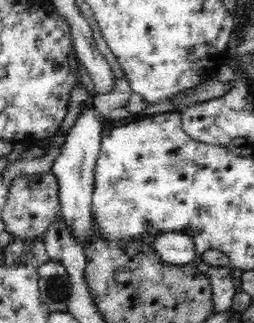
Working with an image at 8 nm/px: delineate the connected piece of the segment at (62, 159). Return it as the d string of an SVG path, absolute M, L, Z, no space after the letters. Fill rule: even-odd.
M95 111L81 113L77 123L67 133L67 141L64 141L63 149L59 149L51 167L59 184L59 215L73 229L73 236L77 237L77 243L81 243L82 247L95 235L91 199L94 192L94 167L101 149L101 129L103 121L95 115Z

